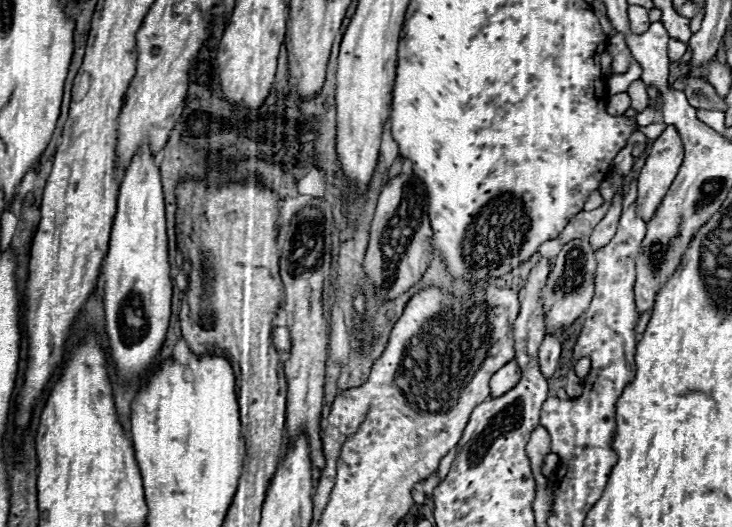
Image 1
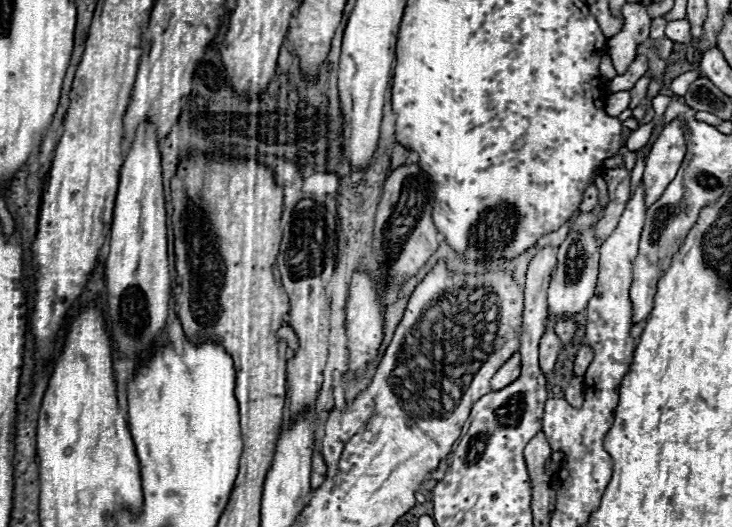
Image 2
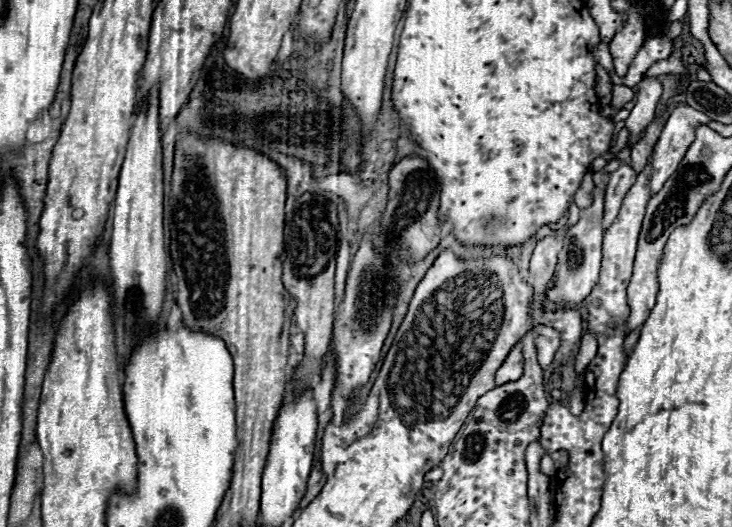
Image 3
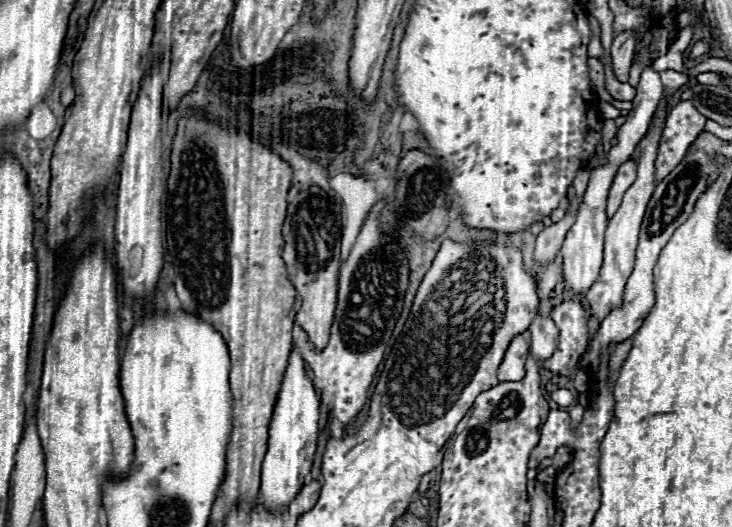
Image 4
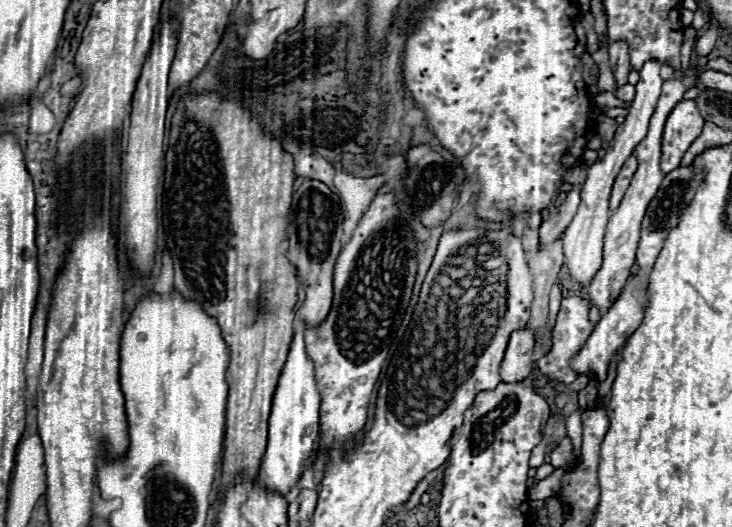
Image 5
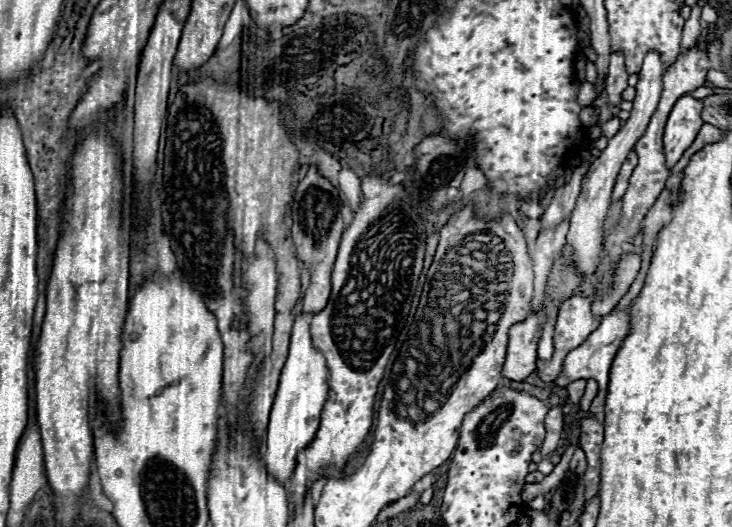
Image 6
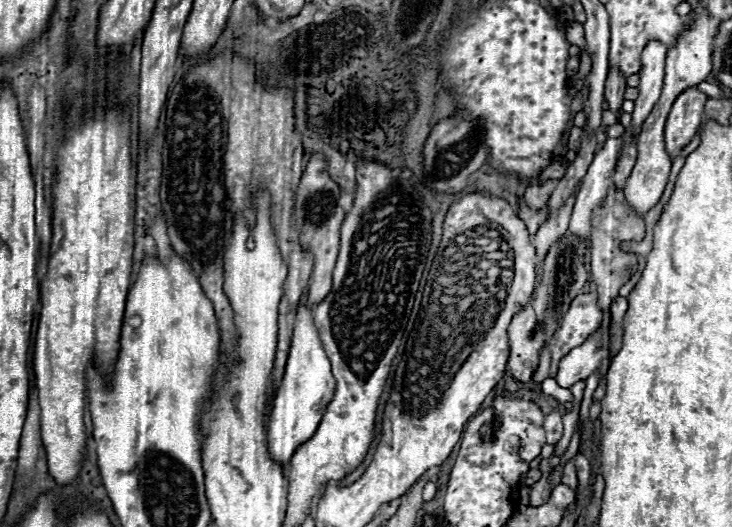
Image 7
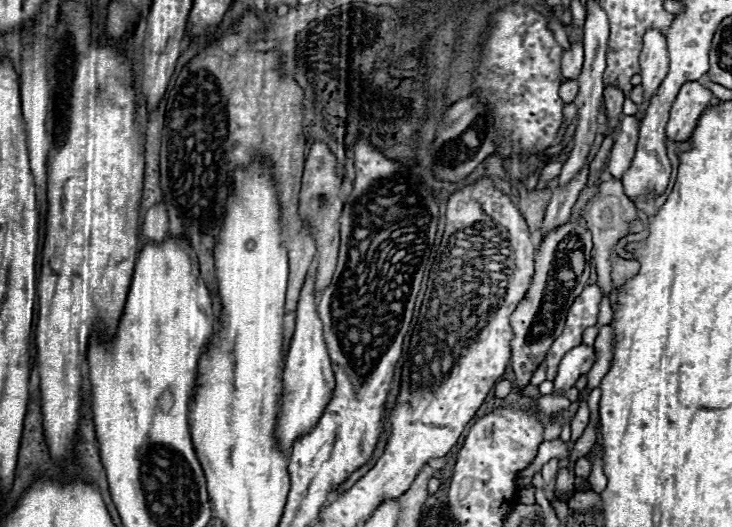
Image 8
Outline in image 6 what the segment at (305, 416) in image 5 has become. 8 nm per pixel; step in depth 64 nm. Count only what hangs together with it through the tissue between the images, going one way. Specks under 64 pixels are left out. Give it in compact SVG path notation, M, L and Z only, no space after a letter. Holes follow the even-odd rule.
M300 314L294 320L292 340L290 340L290 354L286 360L286 366L280 376L280 386L272 404L270 422L266 430L266 452L264 462L268 472L278 478L284 486L290 480L290 474L296 466L296 456L300 450L304 450L312 440L320 424L322 408L328 400L328 366L326 358L318 348L312 344L310 338L310 314Z

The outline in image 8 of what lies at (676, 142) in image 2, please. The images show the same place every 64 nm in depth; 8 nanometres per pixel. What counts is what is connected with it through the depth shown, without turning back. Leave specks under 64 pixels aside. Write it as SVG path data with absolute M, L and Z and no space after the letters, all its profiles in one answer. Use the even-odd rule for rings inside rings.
M686 82L670 110L670 120L666 126L666 136L674 142L684 142L694 132L694 126L702 110L710 104L714 94L700 82Z

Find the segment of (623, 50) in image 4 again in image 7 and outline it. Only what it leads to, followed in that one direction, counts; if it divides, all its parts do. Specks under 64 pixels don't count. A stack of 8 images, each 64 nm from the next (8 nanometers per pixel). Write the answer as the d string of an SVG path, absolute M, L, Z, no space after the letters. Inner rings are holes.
M610 72L606 80L606 92L604 98L608 102L608 110L618 112L622 102L624 102L624 90L626 90L626 80L618 72Z

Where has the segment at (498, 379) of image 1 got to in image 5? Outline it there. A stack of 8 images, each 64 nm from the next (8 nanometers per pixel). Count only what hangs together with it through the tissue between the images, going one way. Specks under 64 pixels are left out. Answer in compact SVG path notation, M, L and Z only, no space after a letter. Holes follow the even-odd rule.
M530 326L514 330L510 334L510 342L508 342L506 356L500 370L502 382L520 382L532 372L534 344L536 344L536 336Z

